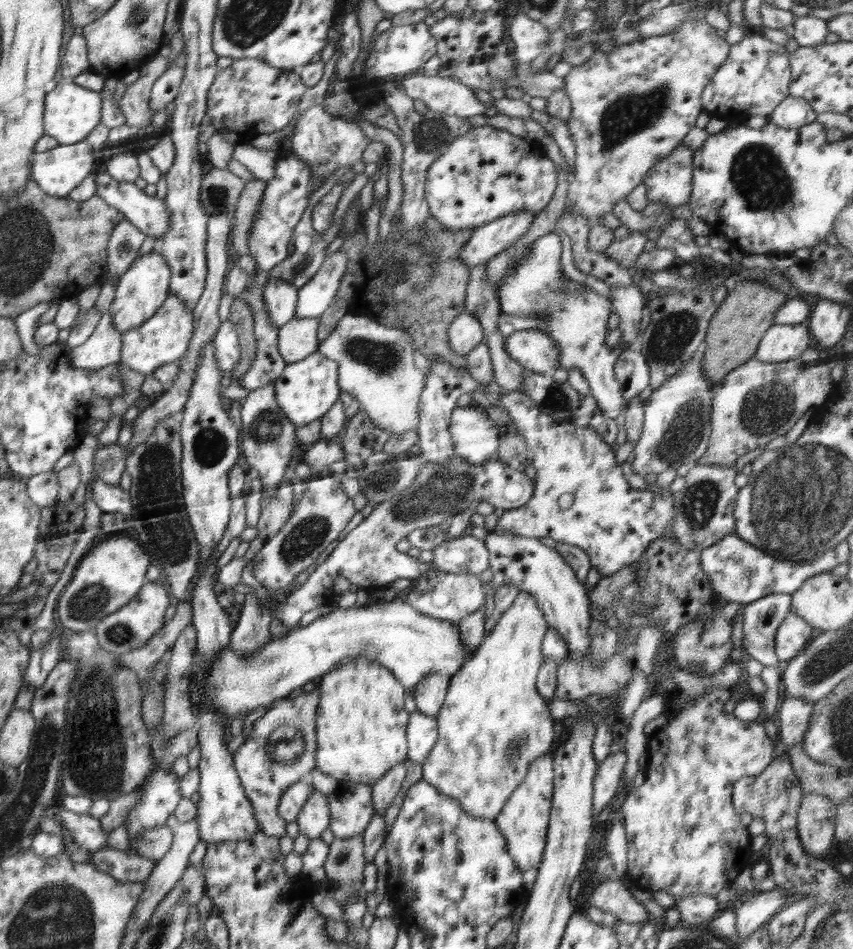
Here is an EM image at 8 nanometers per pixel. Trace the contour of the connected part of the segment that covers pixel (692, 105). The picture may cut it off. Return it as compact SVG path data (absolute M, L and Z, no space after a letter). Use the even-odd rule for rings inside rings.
M691 18L683 20L671 34L643 37L608 53L597 50L587 62L572 67L564 77L563 88L572 109L566 125L576 145L575 170L567 190L567 204L572 206L572 214L584 216L593 226L601 224L602 216L610 214L616 202L625 200L638 184L643 183L650 169L683 142L703 112L702 91L726 60L730 48L705 19Z

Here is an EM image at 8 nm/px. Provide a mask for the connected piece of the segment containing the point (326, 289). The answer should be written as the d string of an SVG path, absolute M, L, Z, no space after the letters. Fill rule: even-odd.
M338 249L324 259L312 280L298 289L296 318L319 317L337 296L348 267L346 251Z

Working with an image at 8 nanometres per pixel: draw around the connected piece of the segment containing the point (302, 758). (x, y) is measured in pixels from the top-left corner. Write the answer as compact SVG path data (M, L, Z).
M318 688L310 692L303 692L297 697L287 697L282 700L274 701L270 709L260 716L248 732L245 742L233 754L233 762L242 783L242 788L248 798L248 802L254 808L254 816L258 822L260 832L268 836L285 836L287 822L278 815L278 804L282 794L296 784L300 779L309 777L310 772L316 768L316 720L318 718L318 701L320 692Z

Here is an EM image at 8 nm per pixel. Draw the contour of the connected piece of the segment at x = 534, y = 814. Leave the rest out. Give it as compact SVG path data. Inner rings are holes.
M546 755L528 766L528 774L520 786L510 794L504 808L495 818L497 829L504 835L507 851L521 871L538 868L546 846L548 824L554 790L553 758Z

